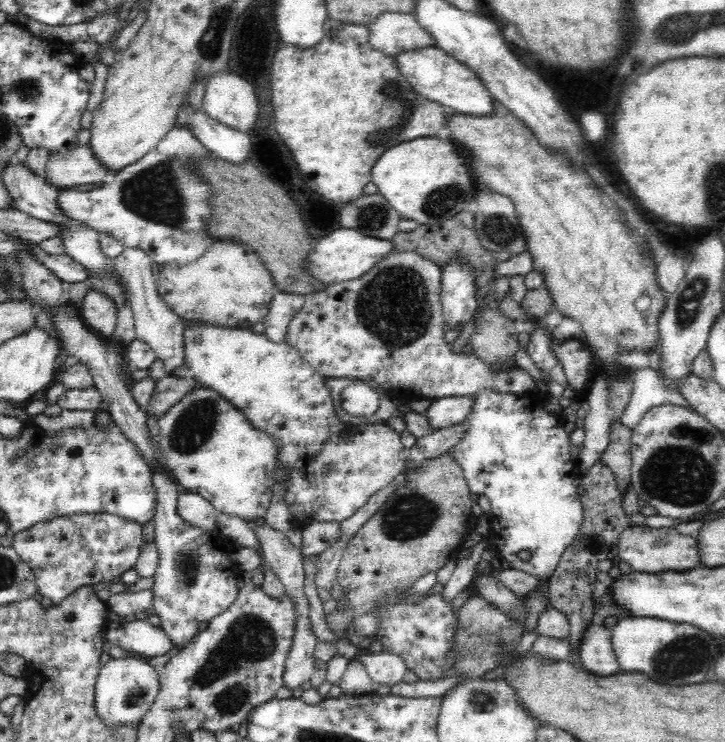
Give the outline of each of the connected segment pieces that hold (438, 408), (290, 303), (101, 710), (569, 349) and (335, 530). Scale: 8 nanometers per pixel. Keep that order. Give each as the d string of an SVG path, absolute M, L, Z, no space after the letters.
M474 394L466 396L448 396L431 401L431 405L425 412L429 428L437 431L442 428L450 428L454 424L461 424L472 406Z
M276 289L266 318L263 320L265 326L263 334L272 342L285 343L285 330L288 328L288 323L300 312L304 303L305 296L302 294L285 293Z
M144 658L104 659L95 685L96 711L108 726L139 723L156 700L159 683L158 673Z
M550 332L550 343L564 371L568 386L572 387L575 394L584 392L584 386L590 383L591 379L589 362L592 360L592 353L588 353L577 340L565 339L554 332Z
M315 522L302 528L303 559L316 555L334 546L340 534L340 522Z

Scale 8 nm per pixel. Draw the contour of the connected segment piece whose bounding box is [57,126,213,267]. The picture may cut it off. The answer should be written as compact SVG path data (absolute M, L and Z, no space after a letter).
M176 126L170 130L165 138L160 140L156 149L148 152L144 158L132 162L122 170L116 171L104 183L92 185L82 189L64 189L57 194L58 207L62 215L70 221L78 221L89 226L99 233L108 233L124 243L124 248L140 248L148 254L155 267L162 263L188 263L195 261L208 250L208 246L202 244L194 246L193 242L200 237L208 237L205 224L212 207L208 203L211 197L211 186L205 178L197 176L191 170L191 164L196 158L212 157L190 130L184 126Z

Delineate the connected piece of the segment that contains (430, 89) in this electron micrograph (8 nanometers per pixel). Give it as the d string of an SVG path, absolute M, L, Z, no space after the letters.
M432 46L400 51L400 54L394 57L400 74L406 78L418 95L440 104L443 108L452 108L460 114L472 114L476 117L492 114L494 98L489 90L482 85L474 71L441 48Z

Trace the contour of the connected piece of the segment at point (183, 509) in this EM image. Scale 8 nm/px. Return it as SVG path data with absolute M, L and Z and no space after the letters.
M180 491L177 494L177 508L184 521L207 531L217 528L217 516L220 514L199 494L190 491Z

